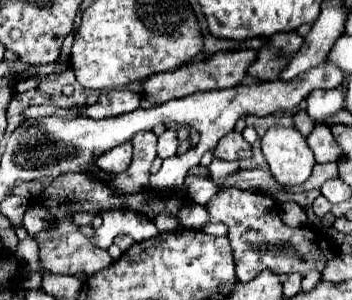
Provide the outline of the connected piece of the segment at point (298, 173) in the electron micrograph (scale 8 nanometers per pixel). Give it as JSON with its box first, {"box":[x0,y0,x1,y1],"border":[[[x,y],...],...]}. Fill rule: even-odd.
{"box":[262,127,316,187],"border":[[[270,127],[262,137],[262,151],[270,173],[284,187],[304,183],[316,163],[306,139],[292,127]]]}

